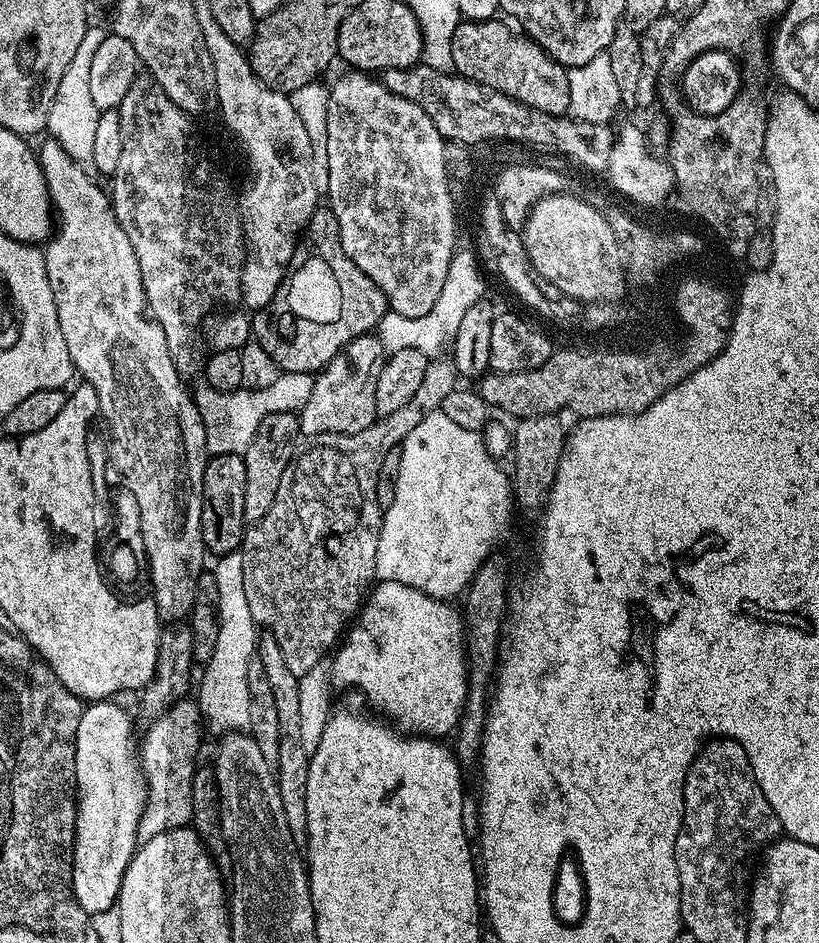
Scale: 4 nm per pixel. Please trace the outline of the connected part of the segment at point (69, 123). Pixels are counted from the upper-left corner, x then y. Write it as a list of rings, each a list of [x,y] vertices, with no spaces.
[[[96,24],[89,25],[86,34],[83,35],[81,45],[78,46],[74,61],[70,62],[66,74],[58,84],[58,93],[55,94],[54,105],[50,108],[47,119],[47,133],[51,139],[58,141],[59,146],[83,168],[86,173],[93,173],[95,131],[98,130],[98,118],[101,111],[94,105],[94,98],[90,93],[91,63],[94,62],[96,51],[104,43],[108,35],[107,29]]]

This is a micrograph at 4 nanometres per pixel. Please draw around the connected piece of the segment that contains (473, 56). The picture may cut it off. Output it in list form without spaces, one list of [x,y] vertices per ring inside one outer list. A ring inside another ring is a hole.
[[[500,18],[484,21],[464,20],[457,26],[452,39],[455,75],[465,76],[491,92],[500,92],[542,114],[569,115],[568,69],[550,58],[550,54],[546,54],[546,50],[542,50],[542,46],[538,46],[528,36],[519,31],[511,32],[503,22],[505,23]]]

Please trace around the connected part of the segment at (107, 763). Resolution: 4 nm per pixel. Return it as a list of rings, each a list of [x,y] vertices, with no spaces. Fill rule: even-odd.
[[[92,702],[85,707],[82,714],[82,722],[78,722],[78,738],[76,739],[76,791],[74,793],[78,803],[76,805],[76,849],[72,851],[72,889],[78,898],[78,906],[86,910],[88,915],[95,917],[100,912],[110,912],[117,907],[120,898],[120,887],[122,878],[126,874],[126,866],[132,861],[138,841],[138,822],[142,818],[148,802],[148,785],[144,783],[144,770],[140,767],[140,757],[138,755],[138,740],[132,737],[133,717],[125,712],[113,702]]]

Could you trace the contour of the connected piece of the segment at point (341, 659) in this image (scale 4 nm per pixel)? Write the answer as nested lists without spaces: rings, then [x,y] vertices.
[[[379,581],[367,593],[354,623],[347,629],[342,643],[331,657],[333,685],[337,689],[357,688],[368,699],[369,706],[377,708],[381,712],[379,715],[401,733],[444,738],[455,732],[468,693],[470,661],[466,655],[466,620],[461,609],[452,606],[449,601],[427,596],[416,585]]]

